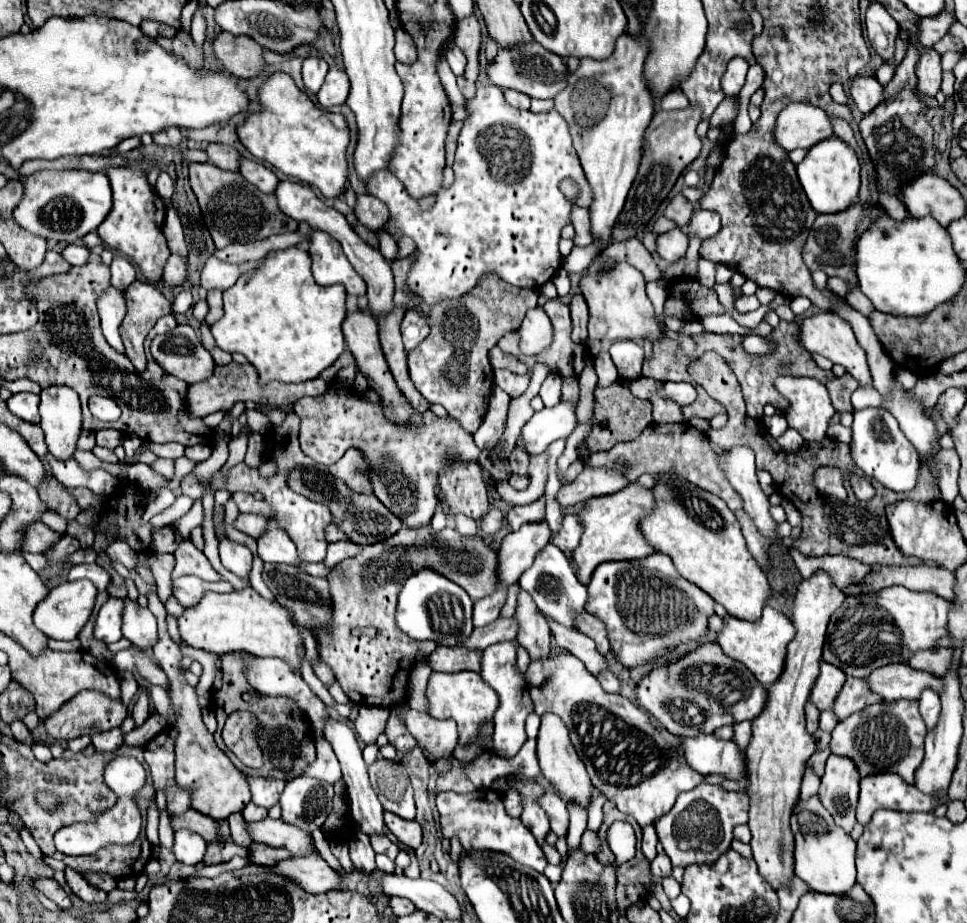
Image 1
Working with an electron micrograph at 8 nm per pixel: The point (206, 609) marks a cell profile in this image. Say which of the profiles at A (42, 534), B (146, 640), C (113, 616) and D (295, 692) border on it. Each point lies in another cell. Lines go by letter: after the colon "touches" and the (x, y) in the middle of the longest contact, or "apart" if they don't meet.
A: apart
B: apart
C: apart
D: touches (273, 657)

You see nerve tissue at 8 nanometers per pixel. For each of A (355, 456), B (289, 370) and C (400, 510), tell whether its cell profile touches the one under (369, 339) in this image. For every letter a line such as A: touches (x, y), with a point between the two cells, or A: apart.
A: apart
B: touches (342, 328)
C: touches (392, 421)

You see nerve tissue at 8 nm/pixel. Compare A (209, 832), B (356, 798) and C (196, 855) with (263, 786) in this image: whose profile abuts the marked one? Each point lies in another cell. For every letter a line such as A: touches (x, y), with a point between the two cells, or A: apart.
A: apart
B: apart
C: apart

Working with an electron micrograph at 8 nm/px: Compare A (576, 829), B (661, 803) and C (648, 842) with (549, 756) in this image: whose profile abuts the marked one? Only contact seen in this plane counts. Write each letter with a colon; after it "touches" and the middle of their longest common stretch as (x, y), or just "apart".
A: touches (577, 802)
B: touches (574, 747)
C: apart

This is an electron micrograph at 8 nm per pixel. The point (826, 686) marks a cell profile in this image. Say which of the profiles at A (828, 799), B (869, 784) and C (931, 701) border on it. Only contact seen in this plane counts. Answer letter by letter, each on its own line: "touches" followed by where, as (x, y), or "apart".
A: apart
B: apart
C: apart

